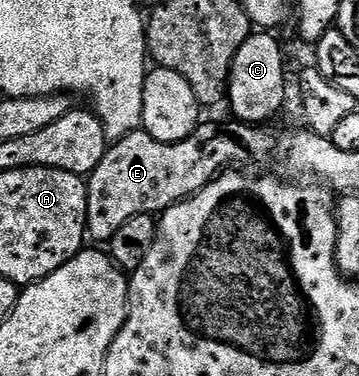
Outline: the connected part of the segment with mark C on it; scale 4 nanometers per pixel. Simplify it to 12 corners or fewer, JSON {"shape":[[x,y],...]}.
{"shape":[[273,33],[235,53],[227,103],[265,122],[285,103],[285,55]]}

